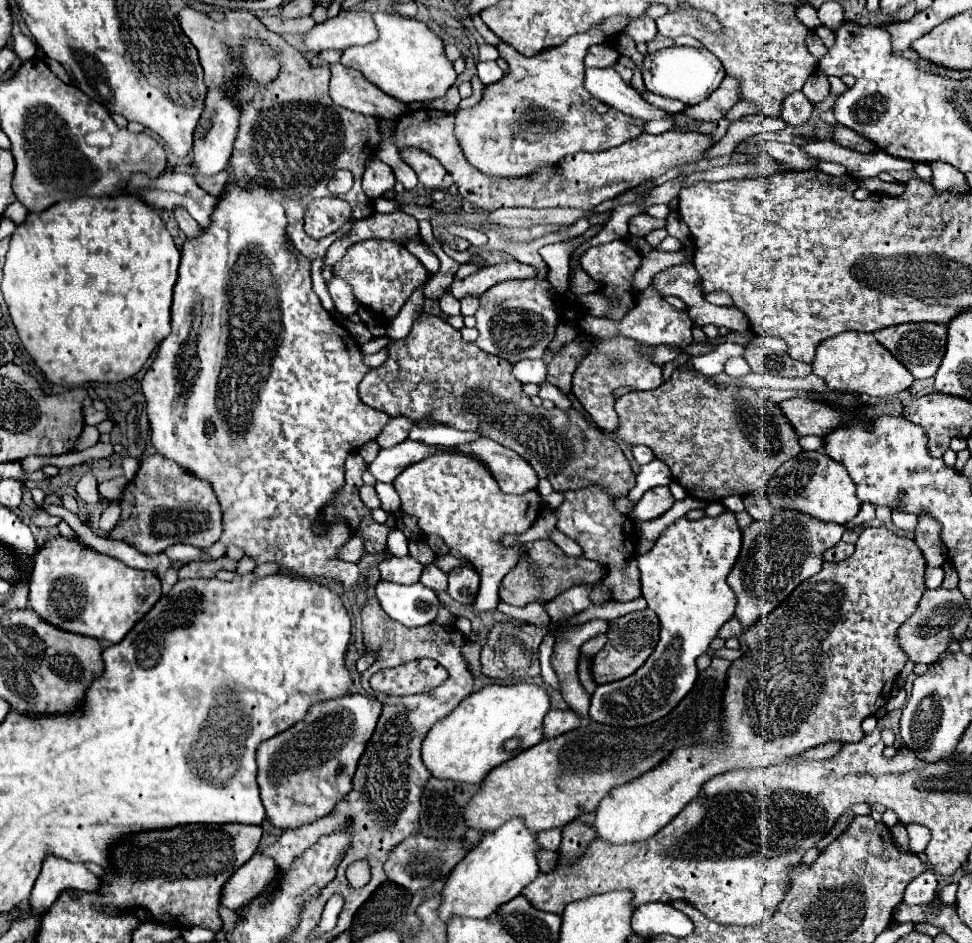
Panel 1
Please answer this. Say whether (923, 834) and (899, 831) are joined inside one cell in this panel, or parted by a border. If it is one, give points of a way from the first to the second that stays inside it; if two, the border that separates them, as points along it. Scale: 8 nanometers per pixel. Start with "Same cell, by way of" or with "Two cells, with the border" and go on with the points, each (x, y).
Two cells, with the border (906, 825), (906, 830), (909, 838), (908, 846), (911, 850), (911, 853)

